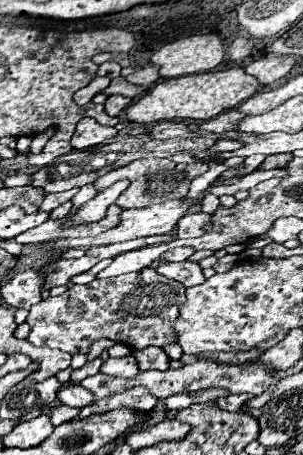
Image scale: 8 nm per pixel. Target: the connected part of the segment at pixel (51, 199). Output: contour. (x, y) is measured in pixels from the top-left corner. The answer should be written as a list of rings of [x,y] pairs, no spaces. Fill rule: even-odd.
[[[78,188],[74,190],[68,190],[68,192],[60,192],[60,194],[46,194],[44,202],[40,204],[40,210],[46,210],[46,212],[52,212],[54,208],[58,208],[60,204],[72,200],[72,196],[78,192]]]

